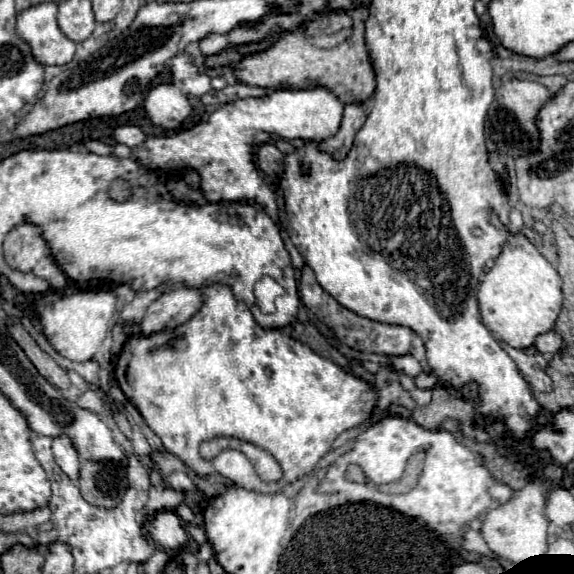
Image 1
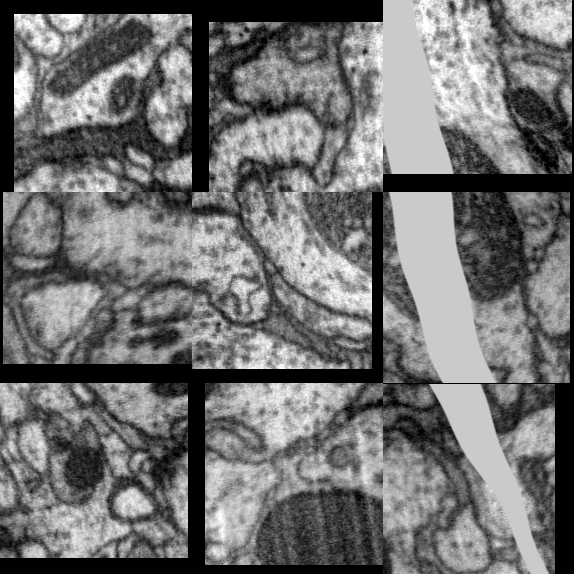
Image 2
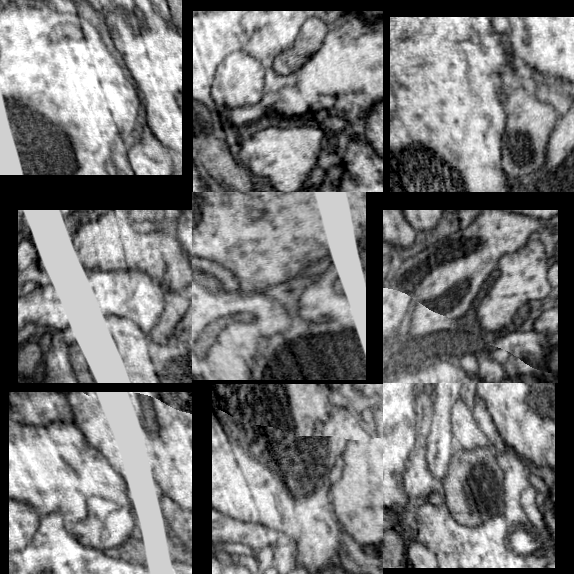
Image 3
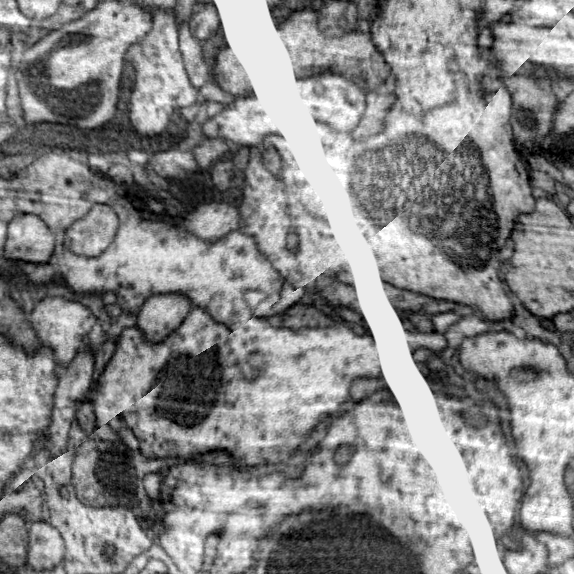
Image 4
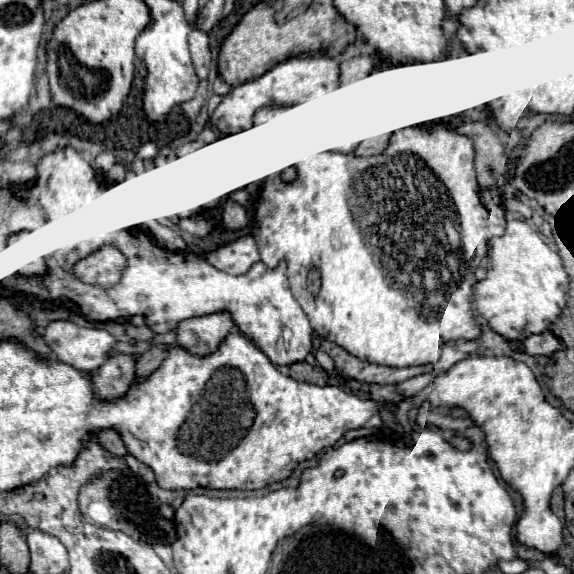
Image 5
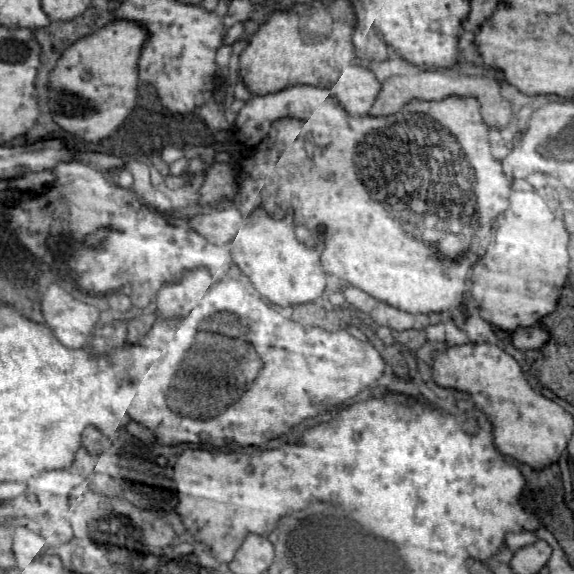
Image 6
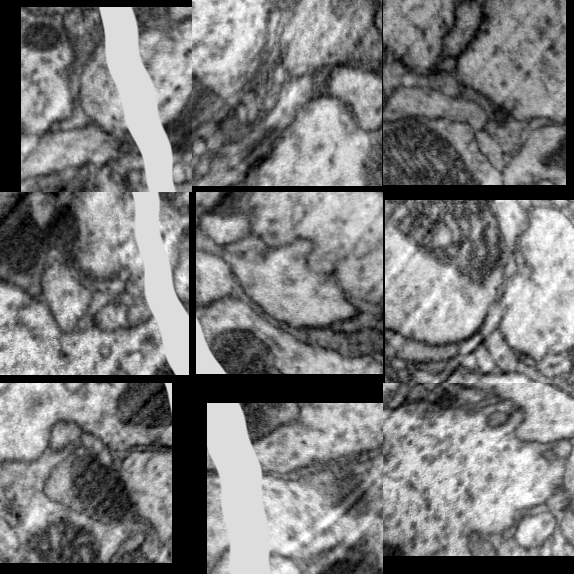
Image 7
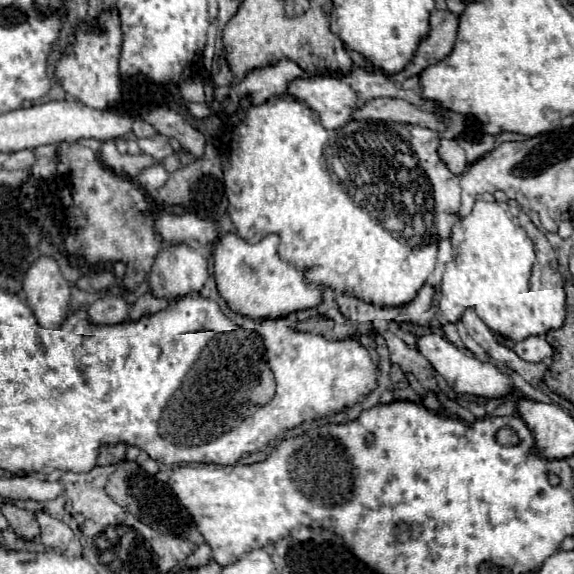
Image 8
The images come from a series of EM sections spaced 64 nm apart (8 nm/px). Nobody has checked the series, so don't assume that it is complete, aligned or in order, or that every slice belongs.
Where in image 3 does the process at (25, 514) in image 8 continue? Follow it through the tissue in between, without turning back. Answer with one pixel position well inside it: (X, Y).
(390, 561)

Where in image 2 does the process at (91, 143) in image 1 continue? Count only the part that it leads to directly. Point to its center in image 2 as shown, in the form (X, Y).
(115, 166)

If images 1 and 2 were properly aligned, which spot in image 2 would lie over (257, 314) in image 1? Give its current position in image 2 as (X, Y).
(233, 315)

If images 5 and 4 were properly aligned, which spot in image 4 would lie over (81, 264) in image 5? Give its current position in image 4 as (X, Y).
(75, 231)

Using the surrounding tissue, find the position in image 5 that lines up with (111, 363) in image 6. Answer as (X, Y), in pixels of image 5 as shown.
(128, 381)

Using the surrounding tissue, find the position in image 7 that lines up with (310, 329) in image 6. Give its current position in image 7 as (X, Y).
(329, 354)

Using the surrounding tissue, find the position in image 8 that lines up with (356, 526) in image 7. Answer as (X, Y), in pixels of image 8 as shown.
(328, 503)

